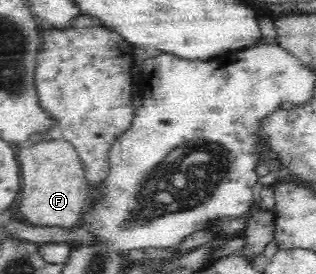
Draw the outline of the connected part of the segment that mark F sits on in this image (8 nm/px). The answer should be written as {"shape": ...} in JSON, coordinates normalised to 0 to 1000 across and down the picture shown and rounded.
{"shape":[[[209,507],[95,515],[51,536],[66,650],[63,774],[98,821],[231,832],[253,818],[278,701],[278,653],[234,540]]]}

